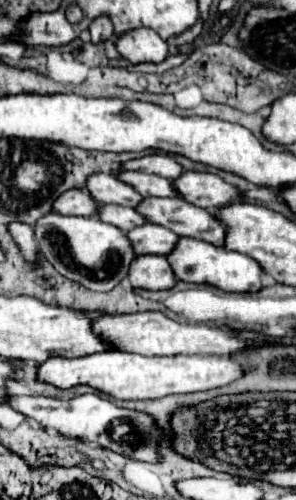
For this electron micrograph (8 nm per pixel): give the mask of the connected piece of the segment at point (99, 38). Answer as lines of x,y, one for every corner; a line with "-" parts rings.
96,18
92,24
90,24
90,34
92,34
92,42
98,44
98,42
104,42
104,40
110,40
114,38
114,26
108,18

